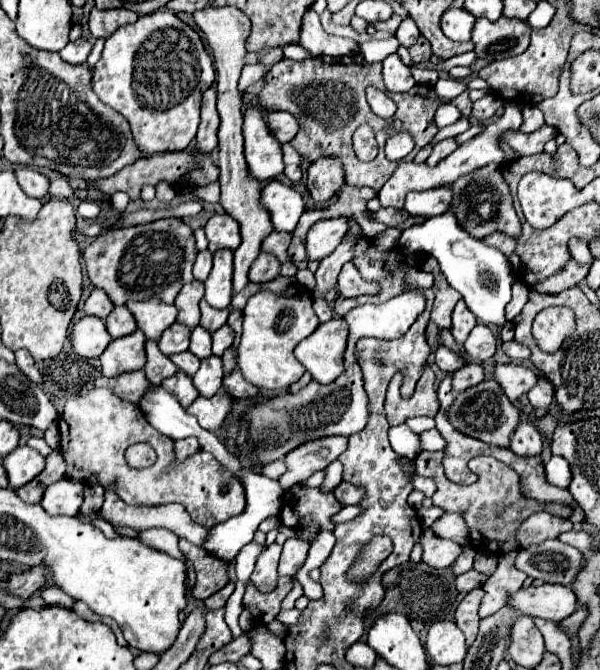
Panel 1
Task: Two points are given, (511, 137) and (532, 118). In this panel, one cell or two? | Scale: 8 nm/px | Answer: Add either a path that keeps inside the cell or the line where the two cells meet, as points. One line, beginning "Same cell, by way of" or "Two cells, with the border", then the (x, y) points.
Two cells, with the border (519, 130), (523, 133), (527, 133), (528, 135), (528, 133), (534, 133), (536, 129), (540, 129), (542, 125), (546, 124)

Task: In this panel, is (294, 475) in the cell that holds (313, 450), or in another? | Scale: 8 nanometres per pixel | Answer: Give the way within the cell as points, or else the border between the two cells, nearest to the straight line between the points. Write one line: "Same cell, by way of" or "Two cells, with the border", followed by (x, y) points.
Same cell, by way of (302, 452)

